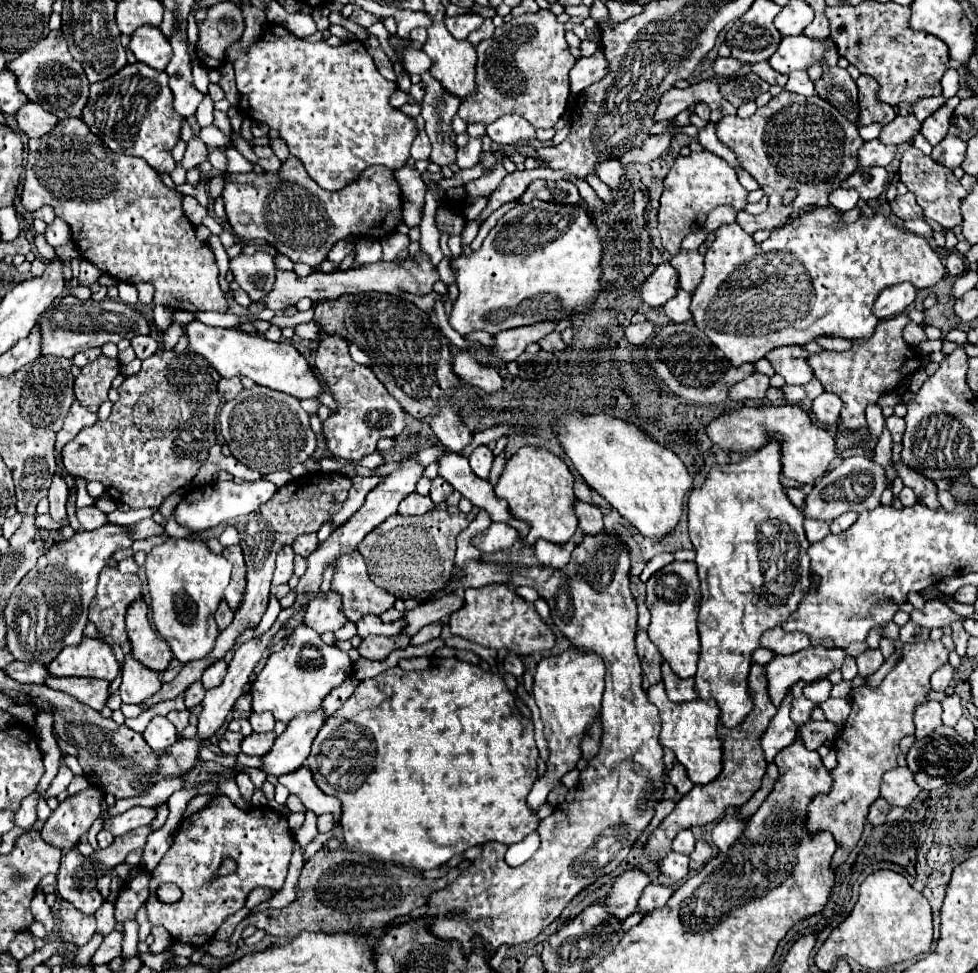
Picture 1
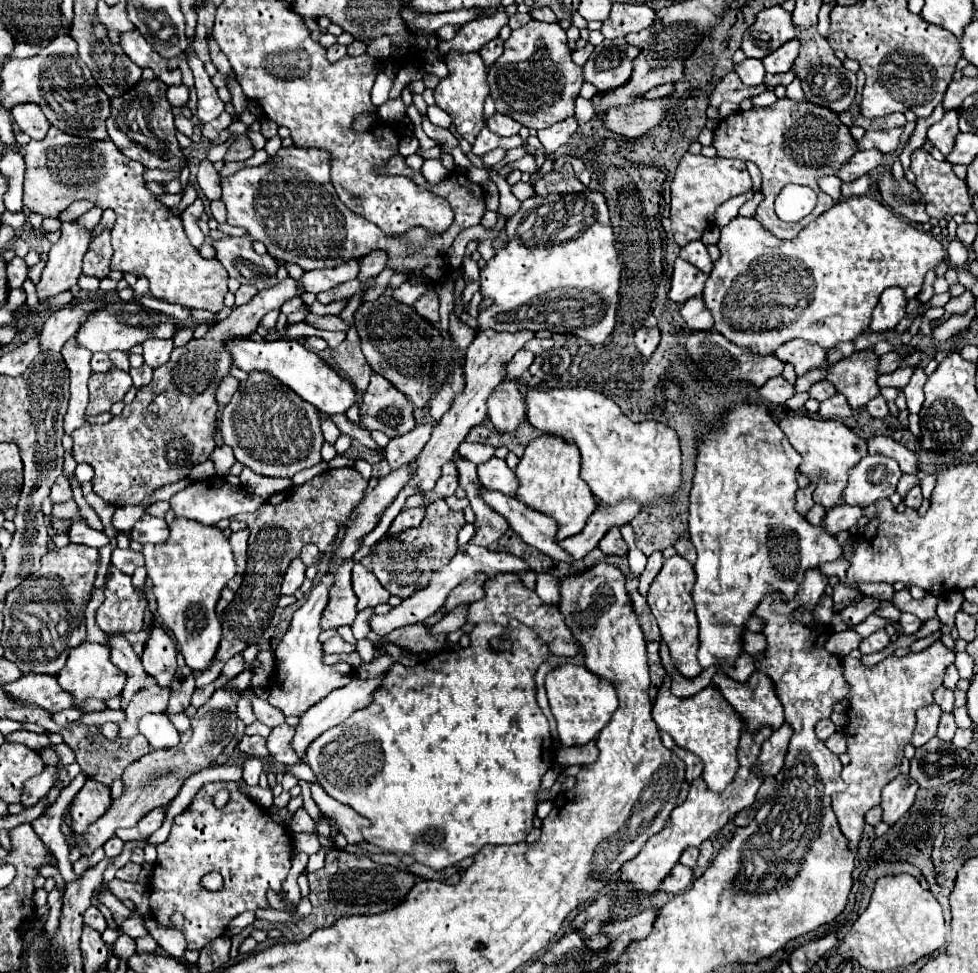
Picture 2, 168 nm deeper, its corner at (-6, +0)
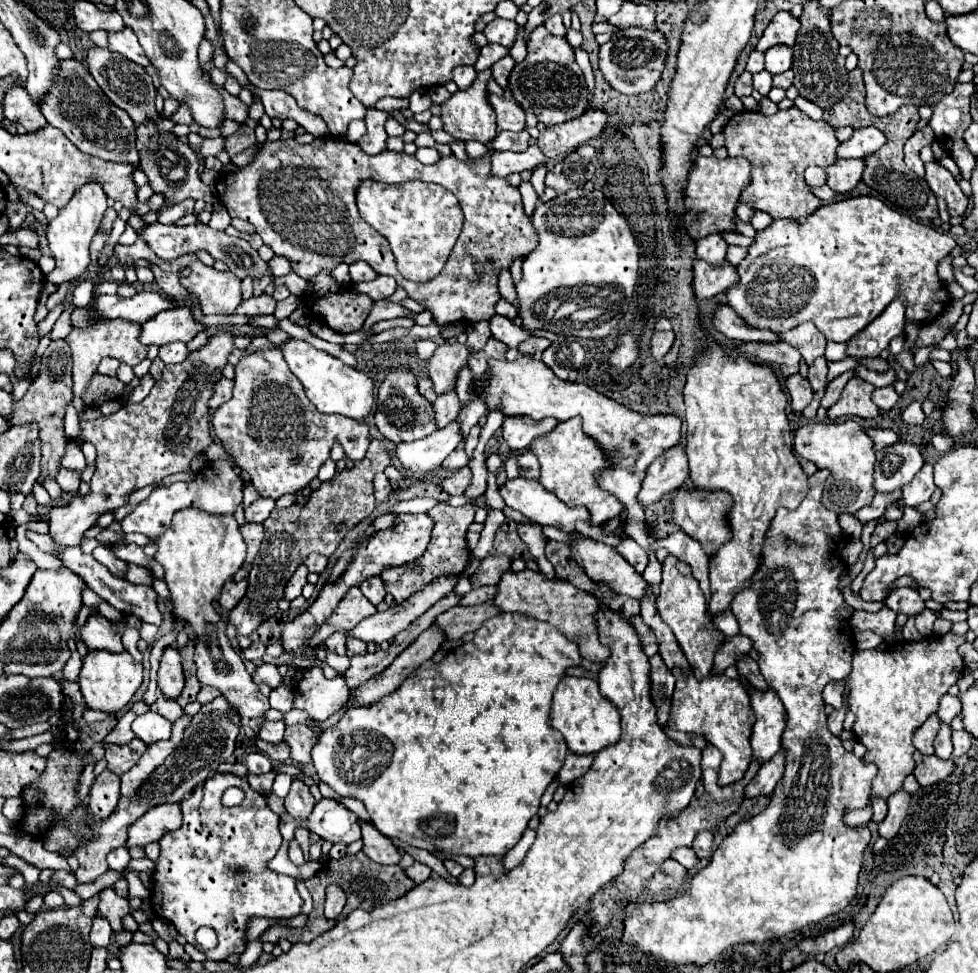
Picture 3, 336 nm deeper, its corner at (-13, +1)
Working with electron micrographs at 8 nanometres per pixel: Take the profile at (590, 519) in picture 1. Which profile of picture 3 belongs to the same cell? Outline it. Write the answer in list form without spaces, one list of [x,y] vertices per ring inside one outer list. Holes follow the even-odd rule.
[[[628,536],[616,546],[616,550],[628,560],[628,564],[632,564],[632,568],[634,568],[638,574],[642,574],[644,568],[648,566],[648,556],[646,556],[646,552],[644,552],[634,540],[630,540]]]

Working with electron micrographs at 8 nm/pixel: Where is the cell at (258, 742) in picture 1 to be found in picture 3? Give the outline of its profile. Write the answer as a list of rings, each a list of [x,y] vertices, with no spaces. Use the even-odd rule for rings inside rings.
[[[304,724],[288,726],[284,734],[284,742],[290,746],[290,758],[298,764],[308,764],[310,762],[310,750],[316,744],[318,734],[314,734],[310,728]]]

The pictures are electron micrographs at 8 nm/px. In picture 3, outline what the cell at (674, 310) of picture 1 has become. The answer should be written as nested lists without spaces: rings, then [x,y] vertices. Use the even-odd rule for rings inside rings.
[[[720,306],[714,314],[714,326],[732,340],[738,342],[782,342],[780,334],[768,330],[750,328],[730,306]]]

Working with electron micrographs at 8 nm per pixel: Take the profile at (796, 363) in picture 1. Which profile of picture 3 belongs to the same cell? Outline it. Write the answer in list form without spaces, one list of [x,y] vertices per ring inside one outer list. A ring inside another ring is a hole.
[[[804,322],[788,332],[782,334],[782,340],[788,342],[790,346],[794,346],[796,350],[800,350],[802,358],[806,360],[806,364],[810,366],[818,356],[824,356],[824,348],[826,348],[826,340],[824,336],[818,332],[818,328],[812,322]]]

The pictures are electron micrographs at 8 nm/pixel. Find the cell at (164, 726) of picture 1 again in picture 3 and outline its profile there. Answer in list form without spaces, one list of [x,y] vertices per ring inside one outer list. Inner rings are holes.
[[[154,710],[138,716],[132,724],[132,732],[144,744],[154,744],[154,742],[160,742],[160,740],[168,740],[170,738],[170,728],[172,728],[172,724]]]

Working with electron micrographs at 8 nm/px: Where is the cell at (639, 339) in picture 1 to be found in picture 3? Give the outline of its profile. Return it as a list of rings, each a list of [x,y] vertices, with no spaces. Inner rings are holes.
[[[654,332],[652,340],[650,340],[650,350],[652,350],[652,356],[654,360],[660,360],[668,354],[668,350],[672,348],[672,342],[674,342],[674,332]]]

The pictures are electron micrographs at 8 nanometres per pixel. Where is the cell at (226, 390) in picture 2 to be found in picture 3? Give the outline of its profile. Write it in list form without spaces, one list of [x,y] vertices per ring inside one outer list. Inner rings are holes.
[[[222,378],[222,380],[218,380],[216,382],[216,388],[214,388],[214,396],[210,398],[210,408],[212,410],[216,410],[218,406],[222,406],[224,402],[228,402],[230,398],[232,398],[232,386],[234,386],[234,382],[232,380],[228,380],[228,378]]]

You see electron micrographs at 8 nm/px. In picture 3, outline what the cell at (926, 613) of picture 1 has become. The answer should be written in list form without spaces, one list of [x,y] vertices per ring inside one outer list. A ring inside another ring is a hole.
[[[914,588],[892,590],[892,594],[886,598],[886,606],[890,610],[894,610],[898,614],[906,614],[906,616],[916,616],[926,608],[924,600],[920,598],[920,594]]]

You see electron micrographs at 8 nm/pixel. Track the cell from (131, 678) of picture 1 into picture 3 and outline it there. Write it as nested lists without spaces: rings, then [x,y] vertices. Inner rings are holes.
[[[94,612],[88,616],[84,628],[80,628],[80,638],[88,646],[88,650],[108,650],[108,652],[124,652],[120,636],[114,632],[114,624],[102,614]]]

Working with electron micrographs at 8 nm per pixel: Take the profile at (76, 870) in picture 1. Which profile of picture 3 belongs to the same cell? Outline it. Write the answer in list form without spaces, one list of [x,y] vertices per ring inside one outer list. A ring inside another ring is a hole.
[[[94,918],[92,930],[90,930],[90,942],[96,948],[108,948],[112,940],[112,928],[106,918]]]

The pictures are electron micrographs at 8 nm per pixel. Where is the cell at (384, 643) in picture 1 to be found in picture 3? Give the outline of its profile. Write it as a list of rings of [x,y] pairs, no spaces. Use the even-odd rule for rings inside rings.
[[[484,602],[478,606],[454,606],[436,618],[436,626],[446,632],[446,638],[458,640],[466,632],[476,632],[488,618],[500,614],[500,610],[492,602]]]

